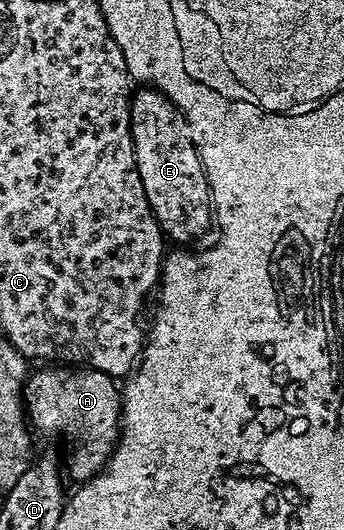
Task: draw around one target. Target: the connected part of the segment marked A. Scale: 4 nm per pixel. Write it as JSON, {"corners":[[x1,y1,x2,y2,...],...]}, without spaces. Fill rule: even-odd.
{"corners":[[39,367,30,374,25,386,25,409,36,430,67,437,71,458,65,469,75,483,88,481,103,472,119,441,123,419,123,399,116,378,86,367]]}

